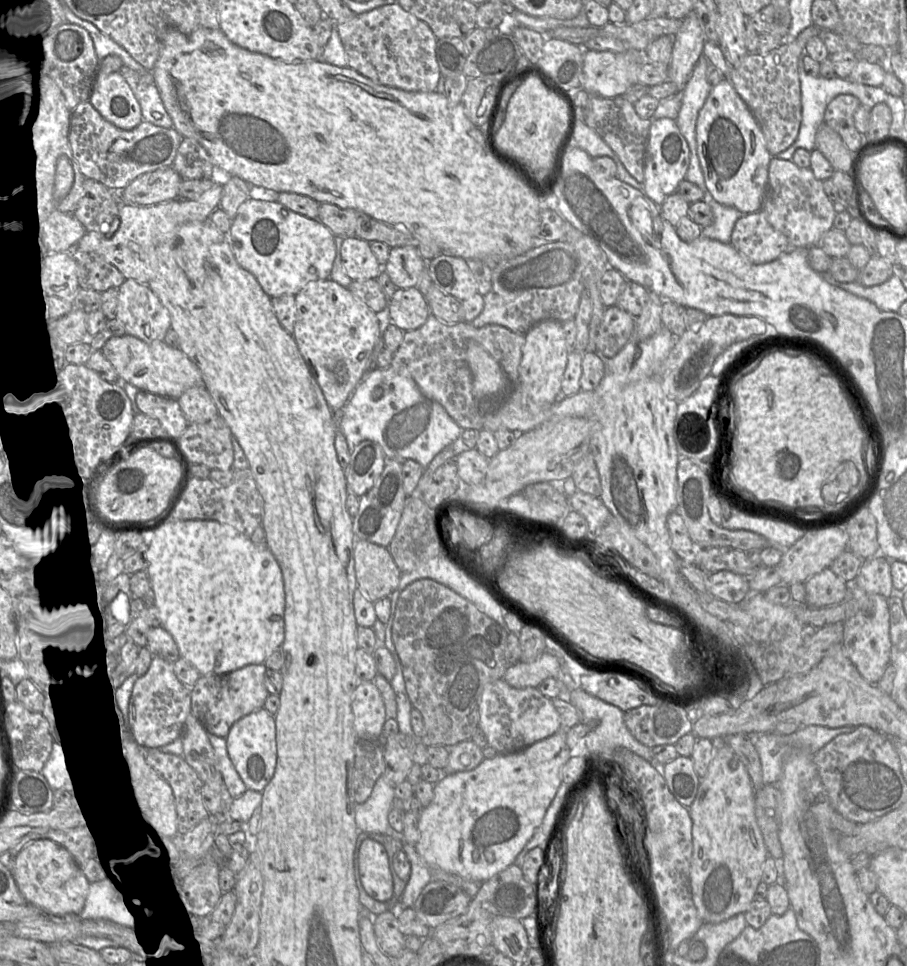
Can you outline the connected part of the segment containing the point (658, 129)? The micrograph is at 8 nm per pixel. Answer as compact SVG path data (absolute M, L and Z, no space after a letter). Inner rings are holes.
M669 118L652 120L644 162L644 194L660 206L685 179L689 162L690 150L676 122Z

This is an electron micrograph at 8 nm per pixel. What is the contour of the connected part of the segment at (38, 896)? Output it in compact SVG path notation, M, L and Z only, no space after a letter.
M49 839L29 842L15 857L11 870L25 900L54 917L78 916L84 908L90 883L71 854Z

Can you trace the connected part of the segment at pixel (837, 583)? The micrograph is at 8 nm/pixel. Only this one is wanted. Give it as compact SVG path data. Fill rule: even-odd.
M830 568L815 574L804 582L805 602L816 607L841 603L848 597L846 581L836 575Z

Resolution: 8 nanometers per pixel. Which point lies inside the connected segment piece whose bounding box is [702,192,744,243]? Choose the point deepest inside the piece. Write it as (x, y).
(725, 217)

